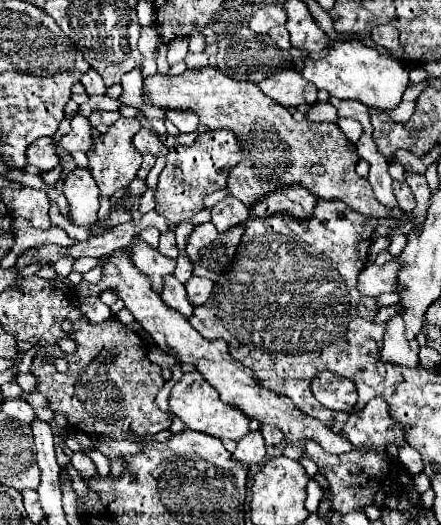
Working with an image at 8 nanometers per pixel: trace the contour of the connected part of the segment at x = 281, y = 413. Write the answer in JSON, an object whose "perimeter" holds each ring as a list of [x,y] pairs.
{"perimeter":[[[116,251],[110,257],[110,261],[104,265],[102,281],[90,285],[100,287],[100,293],[106,291],[106,289],[116,289],[118,291],[118,297],[126,303],[126,309],[152,335],[154,343],[162,351],[174,353],[174,357],[180,363],[196,365],[196,369],[204,375],[204,379],[220,393],[220,399],[224,403],[232,403],[234,407],[238,407],[240,411],[244,411],[250,419],[258,419],[260,423],[272,423],[272,425],[276,425],[284,433],[284,437],[288,441],[292,441],[292,443],[294,441],[304,441],[304,439],[314,439],[324,449],[328,449],[330,453],[336,453],[336,455],[346,453],[346,451],[352,449],[352,445],[342,435],[332,433],[328,427],[320,425],[320,421],[304,415],[296,405],[292,405],[292,401],[288,401],[286,397],[280,397],[278,393],[274,393],[270,389],[262,389],[258,385],[256,377],[252,375],[252,371],[230,357],[228,343],[224,339],[204,339],[190,325],[190,321],[182,313],[176,313],[176,309],[170,309],[168,305],[164,305],[164,301],[160,299],[160,295],[152,293],[150,281],[144,275],[140,275],[140,271],[132,265],[130,257],[124,251]]]}

